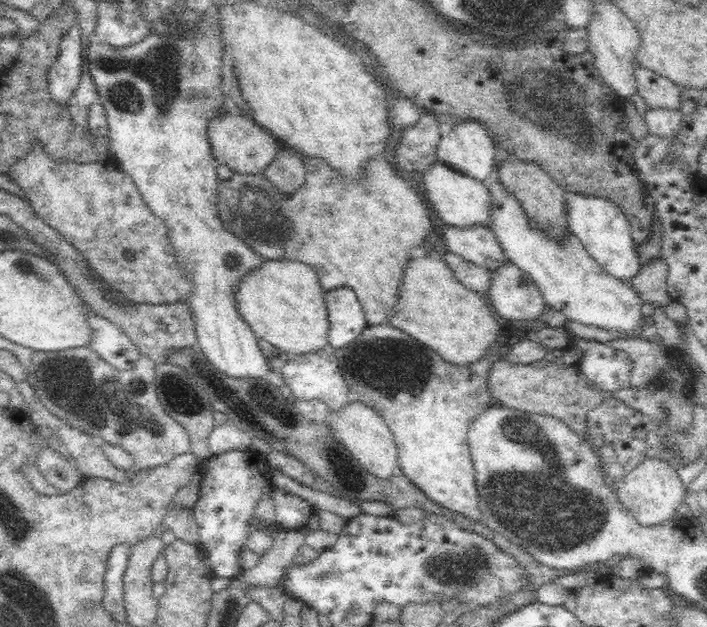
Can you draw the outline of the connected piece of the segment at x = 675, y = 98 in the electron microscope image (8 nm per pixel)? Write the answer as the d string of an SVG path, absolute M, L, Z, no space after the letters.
M644 66L634 68L634 76L638 82L638 94L652 108L670 108L680 110L682 106L682 86L676 86L674 80L664 78Z

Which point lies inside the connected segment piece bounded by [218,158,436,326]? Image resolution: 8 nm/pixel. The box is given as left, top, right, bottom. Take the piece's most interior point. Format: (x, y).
(359, 234)

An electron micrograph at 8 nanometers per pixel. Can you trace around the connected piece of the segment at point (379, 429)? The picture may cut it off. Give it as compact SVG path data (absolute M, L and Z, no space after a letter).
M352 400L348 402L342 410L332 412L326 418L326 424L330 428L330 434L360 462L362 468L366 468L370 474L376 474L380 480L388 480L388 478L396 478L396 474L402 474L400 468L400 460L398 460L398 450L396 444L392 440L392 432L386 426L386 420L376 414L370 406Z

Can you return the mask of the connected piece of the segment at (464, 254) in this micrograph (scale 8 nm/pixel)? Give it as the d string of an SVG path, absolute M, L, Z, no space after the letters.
M444 226L442 230L444 230L444 246L452 254L458 254L460 258L486 270L496 270L506 264L512 266L510 258L506 256L504 248L498 244L490 228L474 226L462 230L454 226Z

